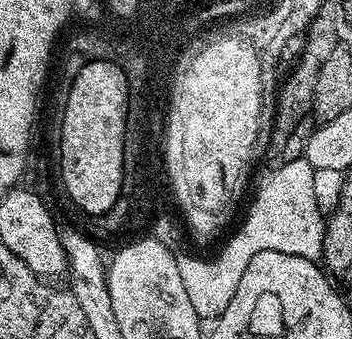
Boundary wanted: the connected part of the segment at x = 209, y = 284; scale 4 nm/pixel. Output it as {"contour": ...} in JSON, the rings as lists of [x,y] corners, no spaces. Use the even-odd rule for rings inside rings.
{"contour":[[[305,157],[289,159],[277,164],[271,170],[274,172],[259,185],[242,228],[227,241],[226,248],[215,259],[197,259],[186,251],[174,251],[180,281],[184,281],[188,301],[192,301],[192,309],[196,309],[199,320],[213,321],[228,309],[228,301],[232,301],[232,293],[236,293],[236,285],[240,285],[240,277],[244,277],[244,269],[248,269],[248,261],[252,261],[256,253],[283,251],[305,259],[321,260],[326,219],[316,203],[315,170]]]}

